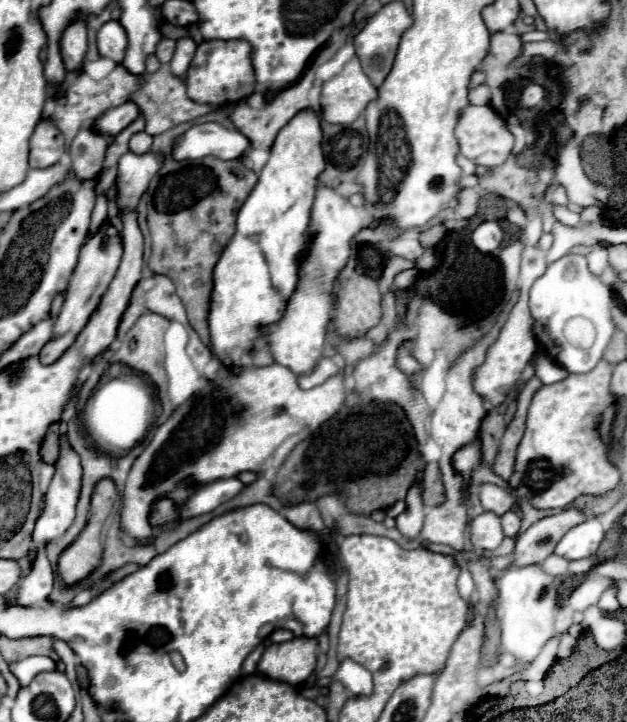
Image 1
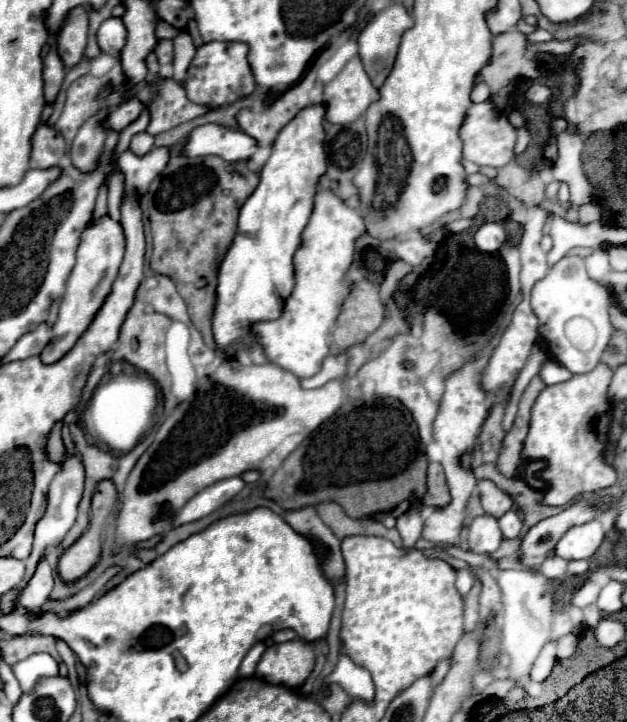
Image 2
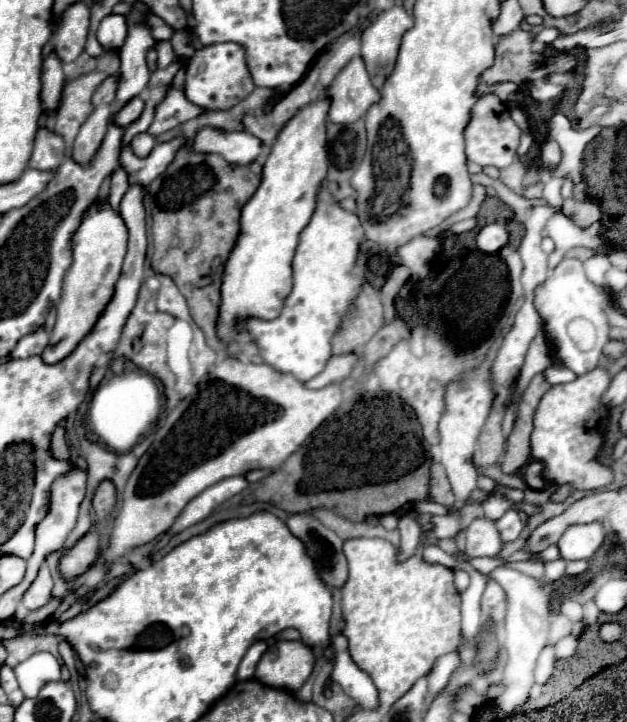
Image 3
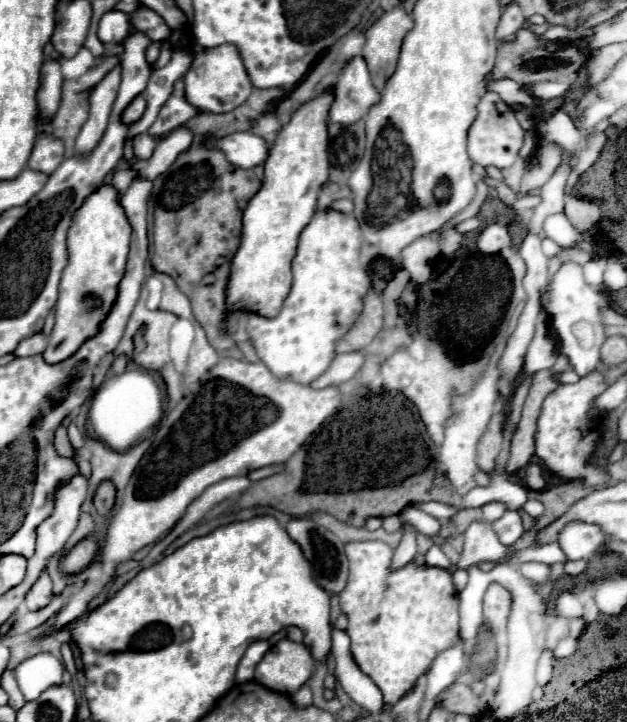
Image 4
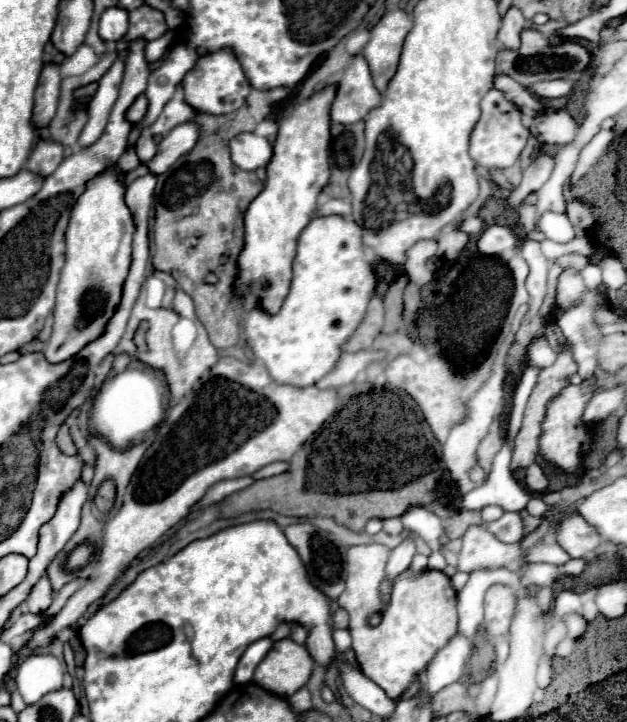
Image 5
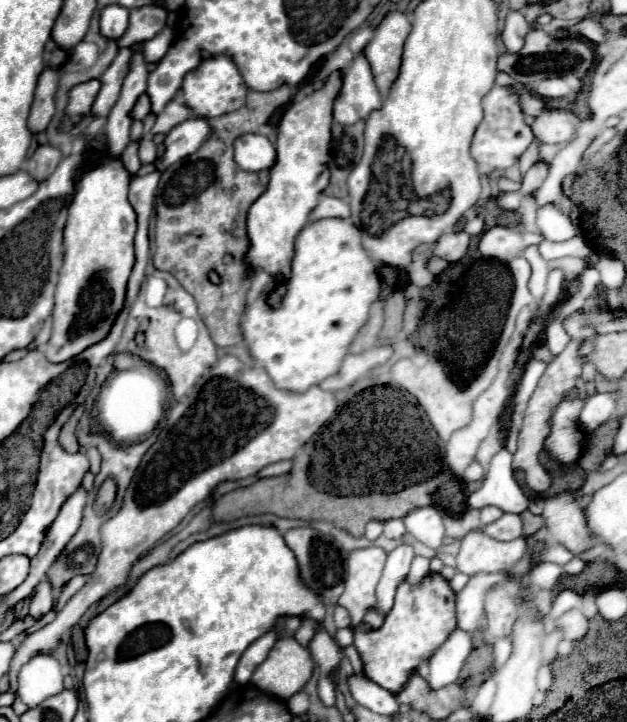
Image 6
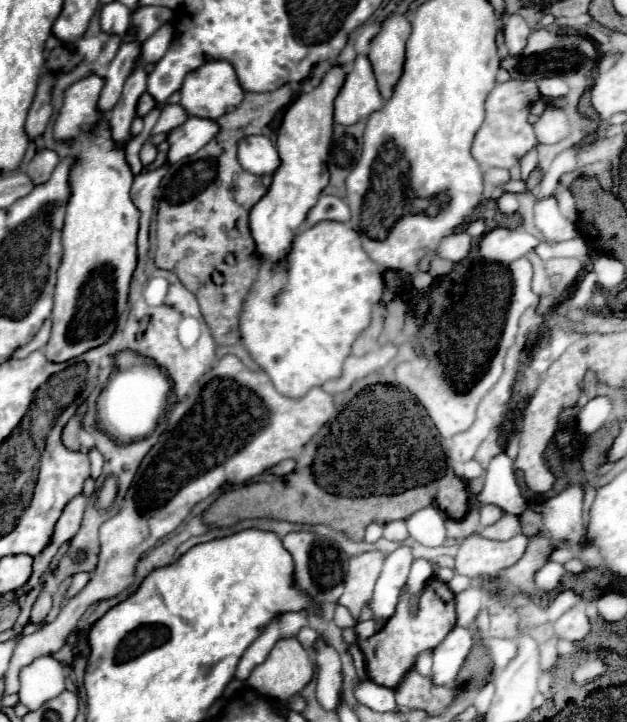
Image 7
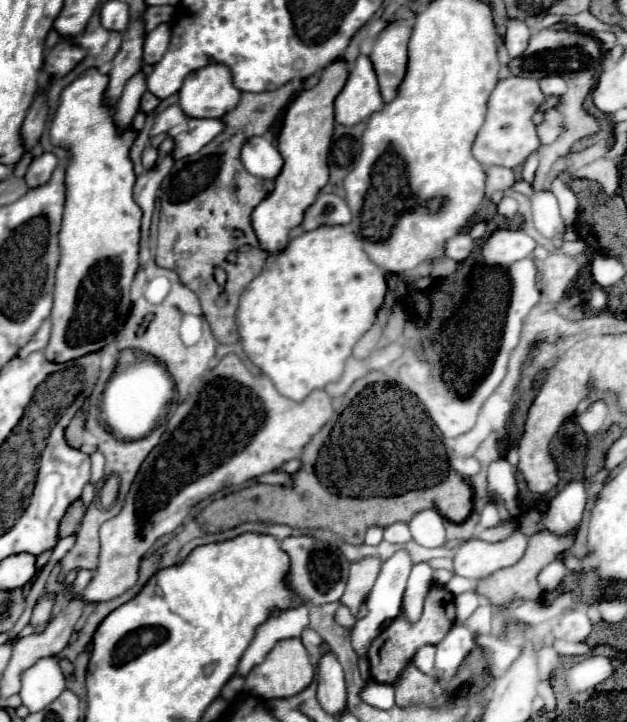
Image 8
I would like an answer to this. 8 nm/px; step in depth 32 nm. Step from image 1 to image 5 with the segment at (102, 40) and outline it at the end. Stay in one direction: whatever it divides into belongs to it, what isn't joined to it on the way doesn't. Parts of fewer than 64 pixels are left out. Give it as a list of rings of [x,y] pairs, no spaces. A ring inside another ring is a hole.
[[[120,6],[106,8],[100,18],[100,38],[104,40],[120,40],[128,30],[128,10]]]

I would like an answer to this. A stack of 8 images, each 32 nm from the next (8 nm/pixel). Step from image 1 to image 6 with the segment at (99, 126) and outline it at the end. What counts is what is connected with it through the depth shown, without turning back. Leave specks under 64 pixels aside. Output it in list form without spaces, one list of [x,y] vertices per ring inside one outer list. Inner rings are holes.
[[[142,94],[142,96],[138,98],[134,110],[132,110],[132,118],[136,118],[136,120],[144,120],[144,118],[148,116],[150,108],[152,108],[152,102],[150,102],[148,94]]]

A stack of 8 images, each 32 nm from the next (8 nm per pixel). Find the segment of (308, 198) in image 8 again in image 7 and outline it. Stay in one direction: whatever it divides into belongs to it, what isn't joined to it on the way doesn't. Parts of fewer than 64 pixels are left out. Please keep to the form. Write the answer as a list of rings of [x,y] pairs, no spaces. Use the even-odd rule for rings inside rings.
[[[332,66],[324,74],[320,86],[316,86],[312,92],[298,96],[284,114],[284,122],[278,130],[276,140],[282,164],[272,176],[270,190],[250,212],[250,230],[256,240],[256,250],[262,262],[276,264],[276,260],[280,260],[284,252],[288,254],[294,234],[302,228],[308,210],[312,208],[312,204],[316,204],[320,192],[328,184],[326,160],[334,124],[332,104],[344,84],[344,76],[344,66]]]

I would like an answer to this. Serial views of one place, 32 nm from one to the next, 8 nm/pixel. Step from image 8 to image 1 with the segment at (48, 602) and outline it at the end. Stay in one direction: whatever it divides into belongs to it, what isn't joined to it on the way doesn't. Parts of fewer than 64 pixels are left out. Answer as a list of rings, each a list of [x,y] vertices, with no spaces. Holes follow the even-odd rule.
[[[38,552],[30,572],[24,572],[20,586],[14,594],[16,604],[20,606],[40,606],[48,600],[54,584],[54,572],[46,558],[46,552]]]

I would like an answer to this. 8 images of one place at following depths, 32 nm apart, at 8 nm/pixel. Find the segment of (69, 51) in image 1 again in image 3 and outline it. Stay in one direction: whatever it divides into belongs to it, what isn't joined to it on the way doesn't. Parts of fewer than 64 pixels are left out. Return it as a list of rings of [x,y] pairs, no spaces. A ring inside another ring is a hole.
[[[74,2],[60,14],[52,34],[52,46],[62,62],[72,62],[80,56],[86,44],[88,24],[90,8],[86,2]]]

